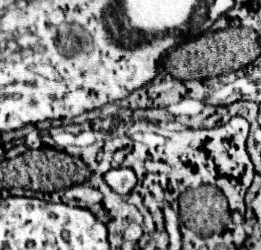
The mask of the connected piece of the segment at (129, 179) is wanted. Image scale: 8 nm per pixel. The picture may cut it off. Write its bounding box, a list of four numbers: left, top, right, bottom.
[103,168,137,194]

